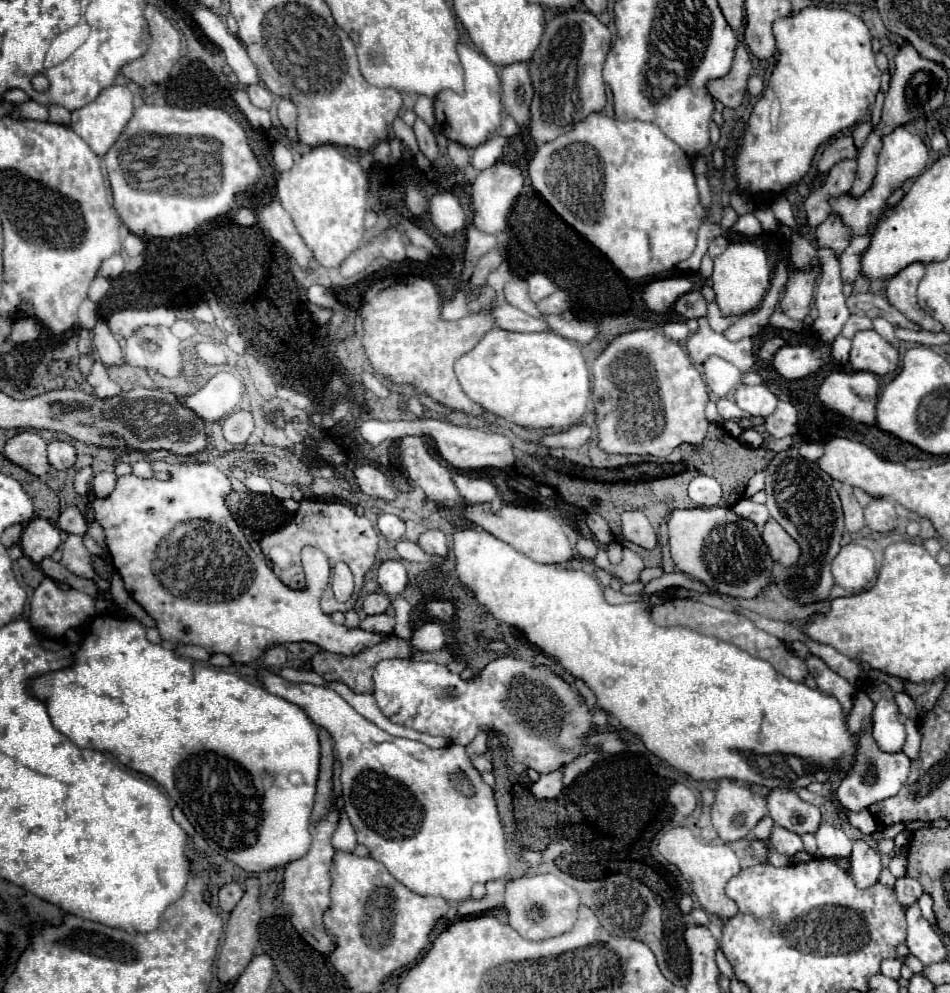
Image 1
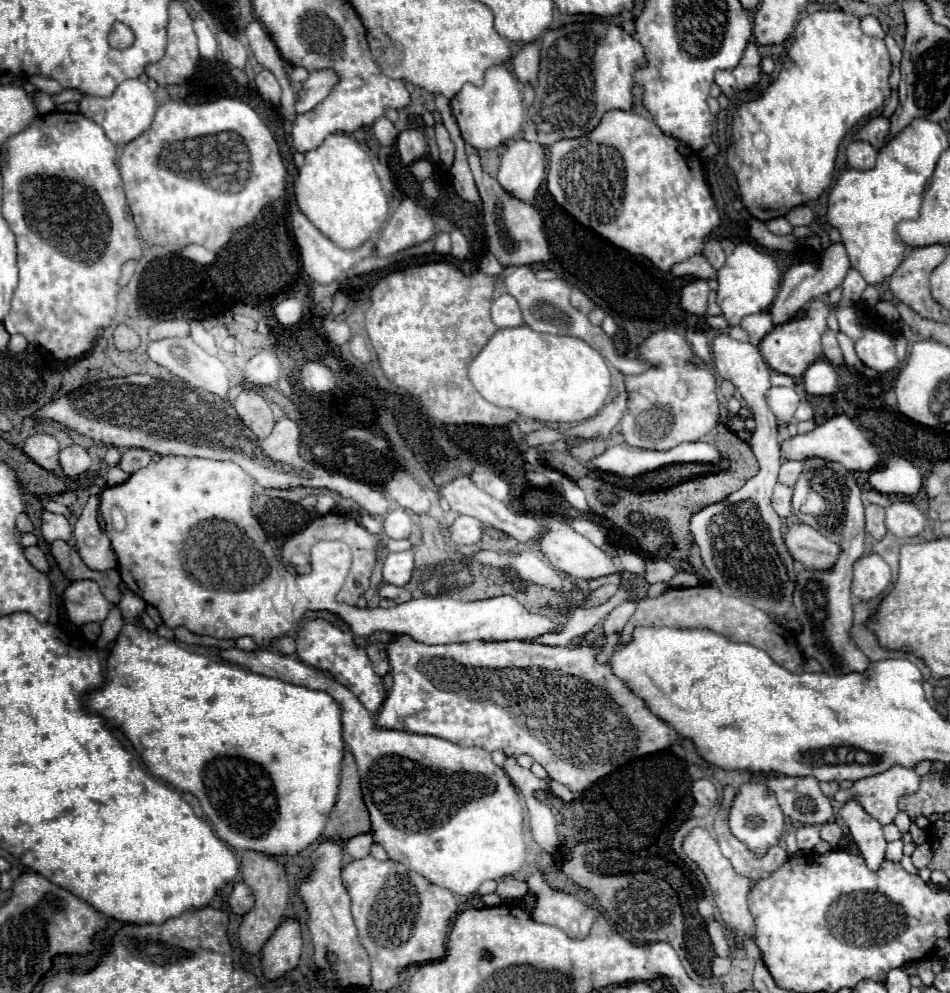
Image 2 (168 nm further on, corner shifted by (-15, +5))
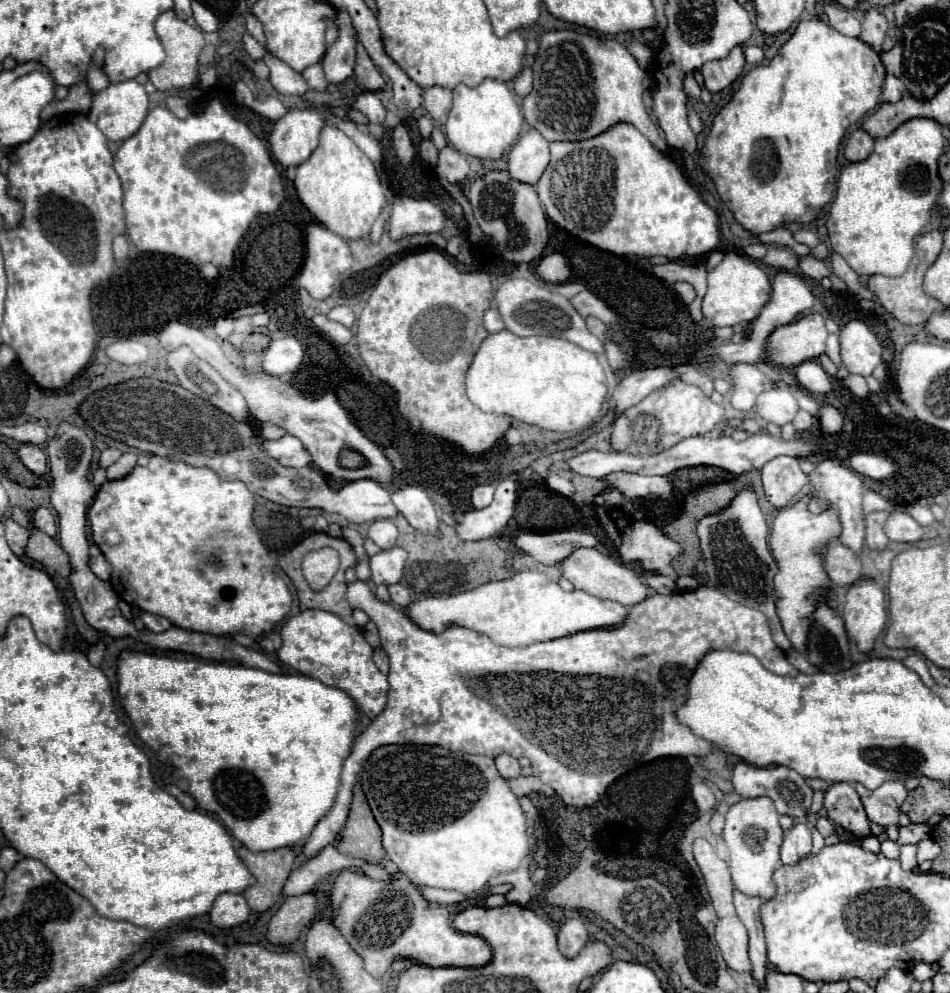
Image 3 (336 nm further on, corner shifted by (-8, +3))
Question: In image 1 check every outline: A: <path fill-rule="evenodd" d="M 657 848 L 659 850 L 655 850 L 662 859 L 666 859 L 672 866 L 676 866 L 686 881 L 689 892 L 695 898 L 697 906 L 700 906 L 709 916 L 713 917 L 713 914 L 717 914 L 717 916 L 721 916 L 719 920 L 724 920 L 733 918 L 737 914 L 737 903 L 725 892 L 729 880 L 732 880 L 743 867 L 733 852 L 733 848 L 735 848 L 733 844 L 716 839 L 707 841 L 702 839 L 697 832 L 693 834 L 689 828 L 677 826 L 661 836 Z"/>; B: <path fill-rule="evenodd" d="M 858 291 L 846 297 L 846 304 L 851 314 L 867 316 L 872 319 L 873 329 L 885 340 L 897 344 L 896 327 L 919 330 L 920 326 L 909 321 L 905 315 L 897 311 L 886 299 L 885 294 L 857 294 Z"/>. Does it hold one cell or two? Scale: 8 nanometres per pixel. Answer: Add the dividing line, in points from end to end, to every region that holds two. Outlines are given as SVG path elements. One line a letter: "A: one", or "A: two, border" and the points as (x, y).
A: one
B: two, border (872, 319), (878, 316), (884, 317), (896, 326)

